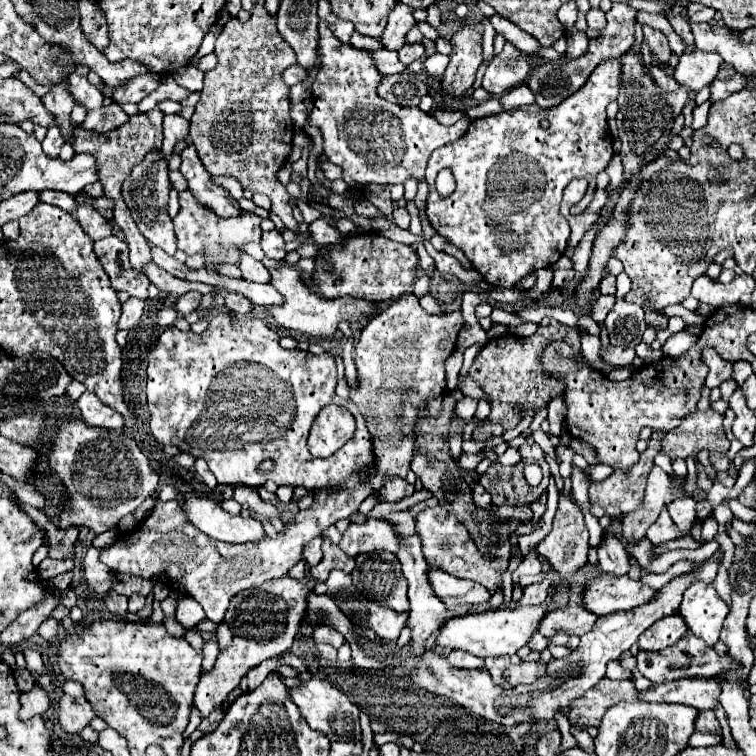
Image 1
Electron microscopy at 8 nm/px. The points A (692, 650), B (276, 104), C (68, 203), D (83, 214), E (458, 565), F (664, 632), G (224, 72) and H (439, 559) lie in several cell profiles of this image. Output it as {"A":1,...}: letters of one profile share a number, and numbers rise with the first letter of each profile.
{"A":1,"B":2,"C":3,"D":4,"E":5,"F":6,"G":2,"H":5}

